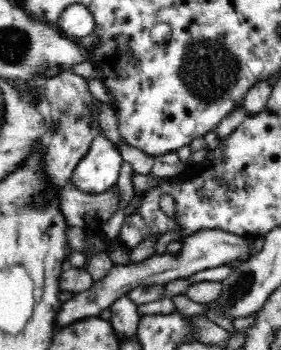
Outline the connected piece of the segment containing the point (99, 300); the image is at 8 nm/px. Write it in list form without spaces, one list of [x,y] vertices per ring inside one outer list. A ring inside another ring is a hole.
[[[196,229],[195,233],[183,238],[180,242],[182,248],[179,253],[170,254],[168,251],[152,255],[149,259],[144,259],[137,263],[116,264],[110,269],[109,273],[98,281],[94,281],[90,288],[74,293],[74,297],[66,301],[56,317],[57,325],[68,325],[78,319],[98,316],[104,310],[108,310],[114,301],[121,296],[127,295],[133,289],[140,286],[152,287],[162,285],[179,279],[187,279],[198,272],[228,266],[236,259],[247,262],[249,259],[251,243],[250,238],[238,236],[221,229]]]

